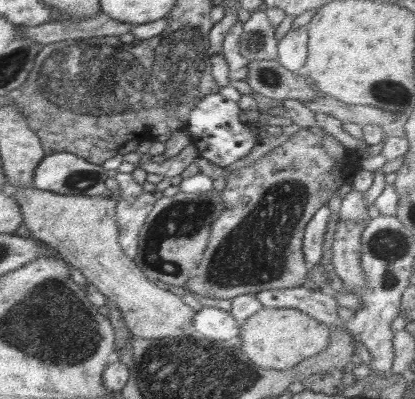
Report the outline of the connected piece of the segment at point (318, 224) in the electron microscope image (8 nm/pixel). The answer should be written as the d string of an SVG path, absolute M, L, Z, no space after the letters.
M324 204L315 212L305 227L303 254L309 267L319 264L322 258L324 235L327 231L327 225L329 225L329 217L332 217L333 220L336 219L328 204Z

